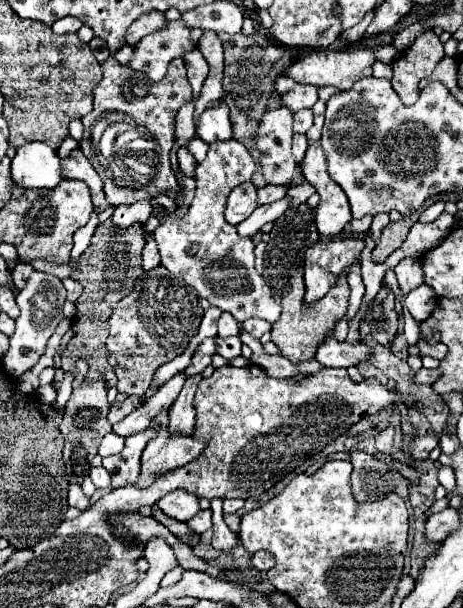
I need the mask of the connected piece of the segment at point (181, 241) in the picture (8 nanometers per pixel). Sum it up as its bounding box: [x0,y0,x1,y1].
[154,141,280,323]

